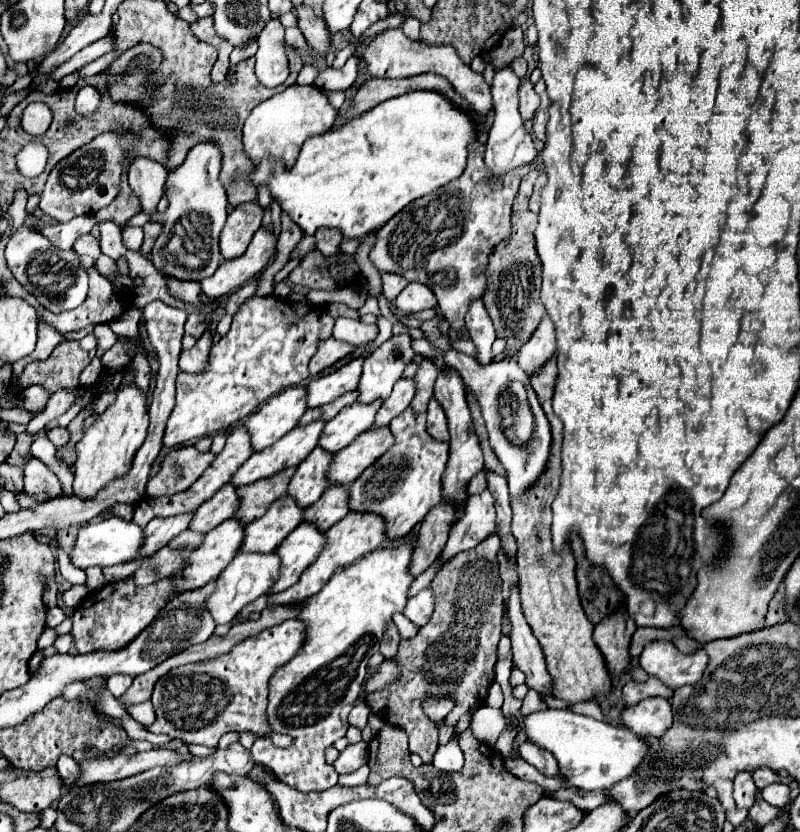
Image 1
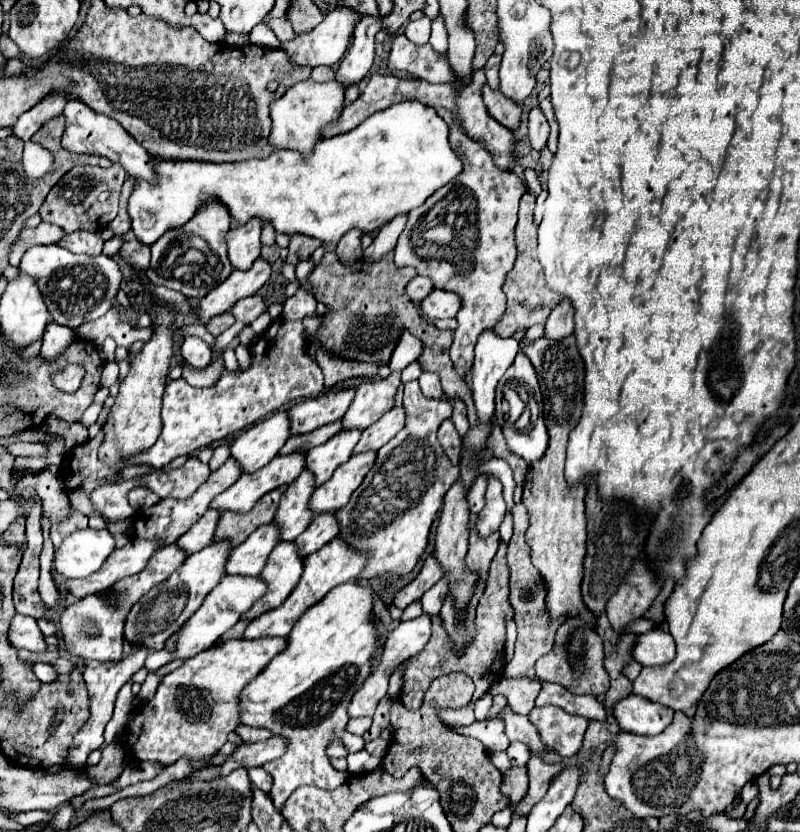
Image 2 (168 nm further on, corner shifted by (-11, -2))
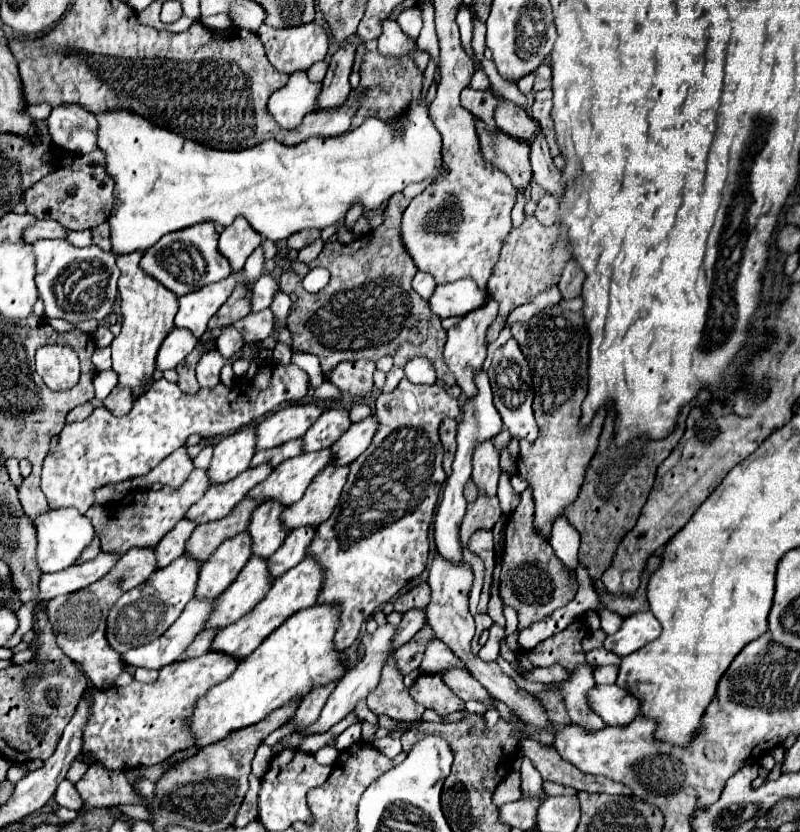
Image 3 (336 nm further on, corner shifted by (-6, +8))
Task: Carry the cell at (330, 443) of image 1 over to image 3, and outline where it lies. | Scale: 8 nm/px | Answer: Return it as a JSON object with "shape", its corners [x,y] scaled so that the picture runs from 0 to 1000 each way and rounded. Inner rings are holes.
{"shape":[[[403,540],[395,544],[378,544],[373,549],[365,549],[348,559],[333,578],[323,581],[308,597],[323,600],[323,602],[348,602],[350,607],[365,607],[370,605],[383,585],[390,581],[390,576],[408,561],[413,554],[413,540]]]}

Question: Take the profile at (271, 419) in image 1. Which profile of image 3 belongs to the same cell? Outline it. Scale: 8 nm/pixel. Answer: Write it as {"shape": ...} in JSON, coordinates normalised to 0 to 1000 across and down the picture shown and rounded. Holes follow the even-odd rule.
{"shape":[[[303,513],[300,518],[280,525],[270,532],[265,554],[260,559],[263,583],[285,581],[313,561],[313,552],[320,544],[320,516]]]}

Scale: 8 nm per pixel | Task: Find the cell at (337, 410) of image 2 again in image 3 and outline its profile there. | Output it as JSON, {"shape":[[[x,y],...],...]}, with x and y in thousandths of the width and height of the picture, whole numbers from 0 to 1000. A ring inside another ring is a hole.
{"shape":[[[363,487],[348,496],[333,499],[320,511],[320,540],[340,540],[358,530],[378,525],[385,513],[400,501],[403,492],[395,487]]]}

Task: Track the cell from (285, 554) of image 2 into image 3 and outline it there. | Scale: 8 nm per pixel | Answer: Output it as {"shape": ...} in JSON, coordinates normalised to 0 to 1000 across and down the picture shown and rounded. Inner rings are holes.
{"shape":[[[313,669],[293,701],[268,725],[263,746],[258,746],[255,756],[280,756],[305,742],[335,713],[338,703],[340,696],[333,684],[333,674]]]}

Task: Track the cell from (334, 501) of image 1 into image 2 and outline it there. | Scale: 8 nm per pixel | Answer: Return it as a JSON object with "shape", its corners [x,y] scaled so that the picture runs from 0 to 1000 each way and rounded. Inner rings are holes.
{"shape":[[[419,617],[414,619],[394,619],[386,633],[369,648],[374,655],[374,665],[379,669],[389,667],[389,662],[401,660],[406,653],[411,653],[424,641],[424,626]]]}

